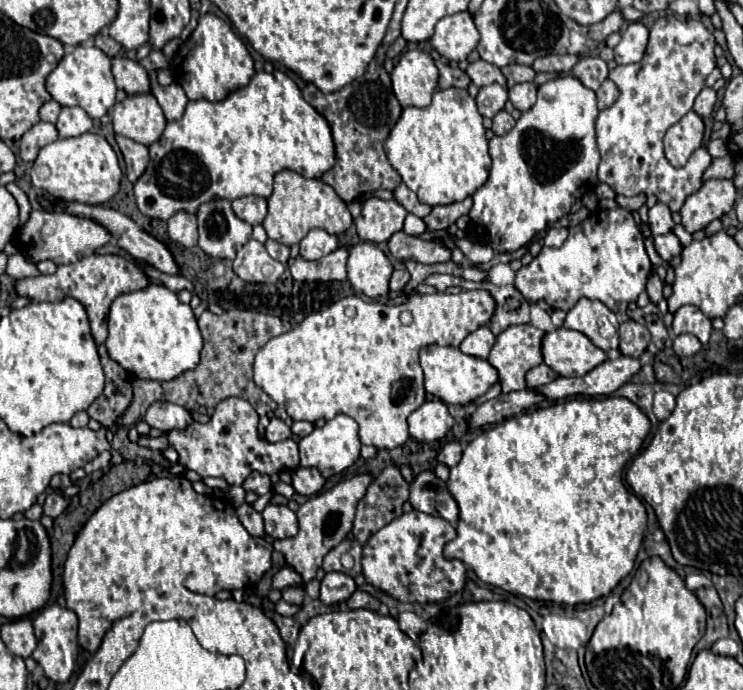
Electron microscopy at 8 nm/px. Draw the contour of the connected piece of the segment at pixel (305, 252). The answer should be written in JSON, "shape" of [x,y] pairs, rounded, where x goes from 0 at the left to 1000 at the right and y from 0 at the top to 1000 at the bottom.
{"shape":[[[417,333],[406,351],[404,351],[404,371],[412,377],[428,377],[444,365],[458,359],[458,348],[450,339],[441,339],[439,333]]]}

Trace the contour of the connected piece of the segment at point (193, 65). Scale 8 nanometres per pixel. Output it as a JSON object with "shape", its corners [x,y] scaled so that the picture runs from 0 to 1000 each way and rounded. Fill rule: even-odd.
{"shape":[[[272,20],[258,52],[242,67],[229,90],[234,119],[240,119],[256,145],[301,145],[312,130],[326,128],[342,110],[342,87],[312,38],[288,20]]]}

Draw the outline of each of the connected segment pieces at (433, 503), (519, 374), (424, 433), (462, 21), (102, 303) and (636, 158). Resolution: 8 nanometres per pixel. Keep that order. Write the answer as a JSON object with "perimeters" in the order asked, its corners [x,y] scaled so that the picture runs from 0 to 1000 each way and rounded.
{"perimeters":[[[[579,681],[565,684],[552,701],[552,730],[573,745],[595,748],[608,762],[616,759],[616,730],[600,701]]],[[[716,470],[681,475],[657,516],[657,525],[670,536],[676,568],[705,565],[705,542],[729,528],[729,490],[732,481]]],[[[576,580],[563,594],[555,597],[549,614],[552,614],[552,632],[557,638],[581,641],[600,632],[600,626],[611,614],[611,606],[606,603],[598,583]]],[[[616,17],[608,23],[598,23],[579,55],[581,67],[590,72],[592,81],[600,87],[627,87],[630,78],[643,67],[646,49],[638,38],[633,17]]],[[[124,368],[124,371],[105,377],[102,383],[78,386],[75,397],[70,397],[70,400],[32,403],[32,406],[22,409],[24,426],[43,432],[43,438],[81,438],[86,432],[102,432],[118,452],[124,487],[132,501],[143,493],[143,484],[145,484],[143,458],[145,458],[145,446],[148,446],[151,435],[167,423],[180,423],[194,414],[199,414],[194,394],[183,383],[167,377],[164,371],[156,371],[156,368],[143,368],[143,371]]],[[[899,20],[880,32],[872,72],[861,90],[821,101],[818,113],[832,125],[834,139],[802,171],[802,200],[810,223],[805,261],[816,264],[829,281],[880,281],[886,284],[886,293],[896,296],[904,307],[913,307],[923,284],[945,270],[945,252],[958,235],[953,217],[937,220],[923,241],[910,243],[894,226],[891,200],[904,180],[931,159],[934,142],[942,136],[950,110],[964,96],[961,67],[958,46],[953,46],[942,29],[915,32]]]]}

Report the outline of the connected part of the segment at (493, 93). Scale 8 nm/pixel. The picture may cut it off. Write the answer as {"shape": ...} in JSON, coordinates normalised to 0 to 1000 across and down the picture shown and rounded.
{"shape":[[[659,122],[659,125],[646,128],[646,133],[641,139],[641,154],[649,168],[662,171],[678,157],[681,145],[684,145],[684,130],[673,122]]]}

